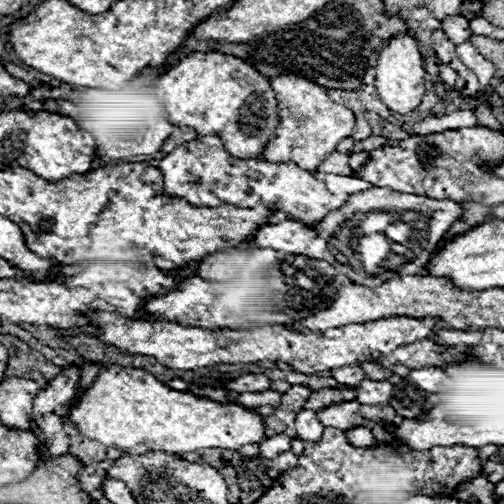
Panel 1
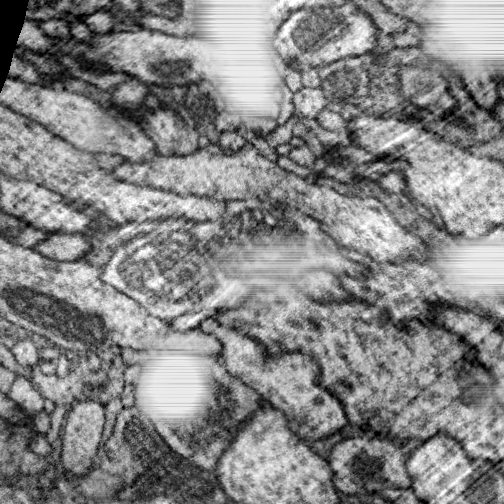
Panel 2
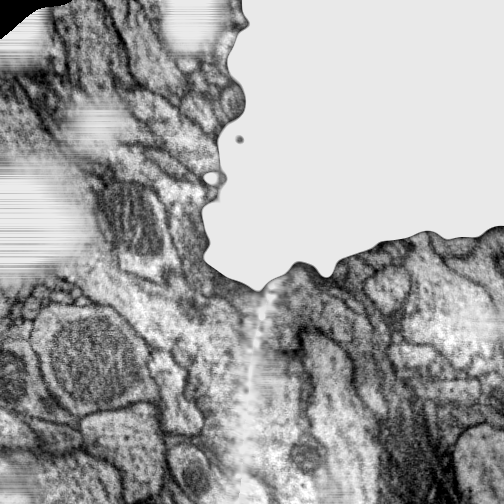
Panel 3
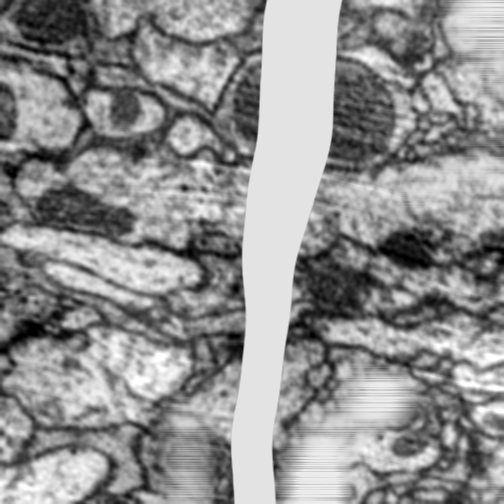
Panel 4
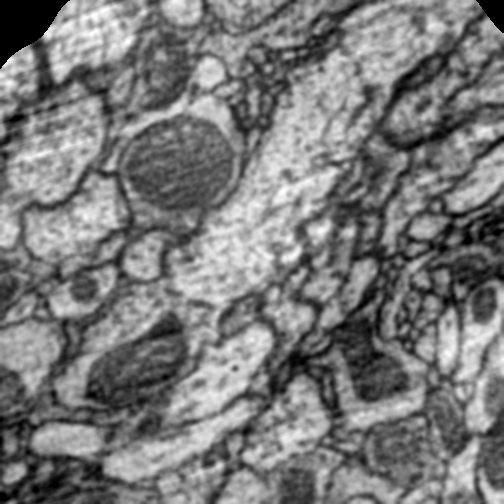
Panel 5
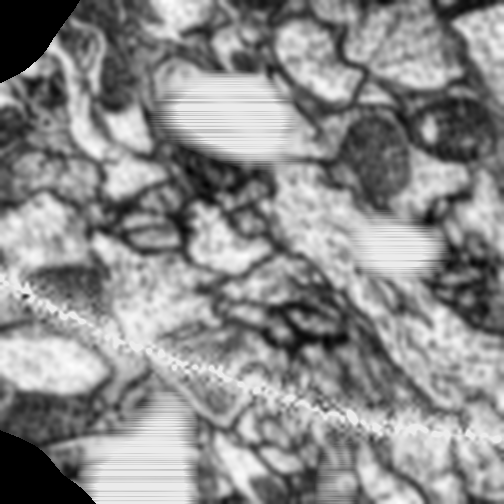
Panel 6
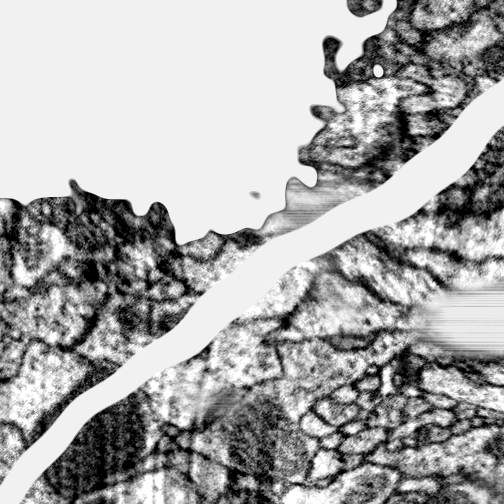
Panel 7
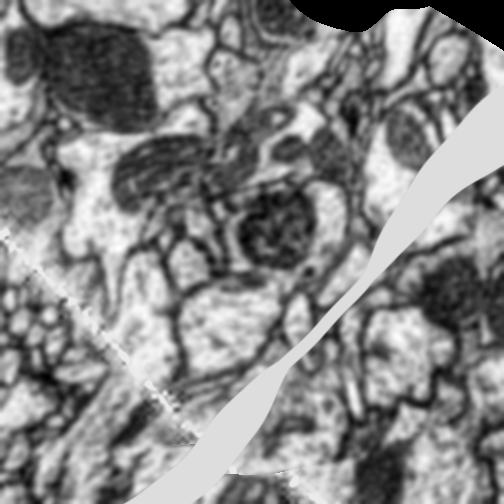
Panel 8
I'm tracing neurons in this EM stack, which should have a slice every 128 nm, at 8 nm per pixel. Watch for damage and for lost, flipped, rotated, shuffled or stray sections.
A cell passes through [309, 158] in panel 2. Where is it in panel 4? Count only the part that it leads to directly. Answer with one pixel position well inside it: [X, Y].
[319, 377]

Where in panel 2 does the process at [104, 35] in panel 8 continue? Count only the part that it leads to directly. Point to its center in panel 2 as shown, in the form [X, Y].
[471, 192]

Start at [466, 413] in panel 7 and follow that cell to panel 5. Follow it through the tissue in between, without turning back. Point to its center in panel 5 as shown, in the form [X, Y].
[456, 238]

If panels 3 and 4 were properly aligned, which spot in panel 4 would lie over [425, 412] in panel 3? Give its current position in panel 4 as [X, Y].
[3, 298]

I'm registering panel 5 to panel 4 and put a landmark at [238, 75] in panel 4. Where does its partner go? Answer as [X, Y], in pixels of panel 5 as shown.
[124, 182]

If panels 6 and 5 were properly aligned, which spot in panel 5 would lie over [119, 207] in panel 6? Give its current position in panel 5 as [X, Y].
[209, 446]

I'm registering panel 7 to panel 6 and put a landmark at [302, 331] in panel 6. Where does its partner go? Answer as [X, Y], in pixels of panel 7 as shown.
[359, 348]

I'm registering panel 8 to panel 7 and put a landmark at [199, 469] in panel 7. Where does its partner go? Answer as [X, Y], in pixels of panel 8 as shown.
[10, 137]

